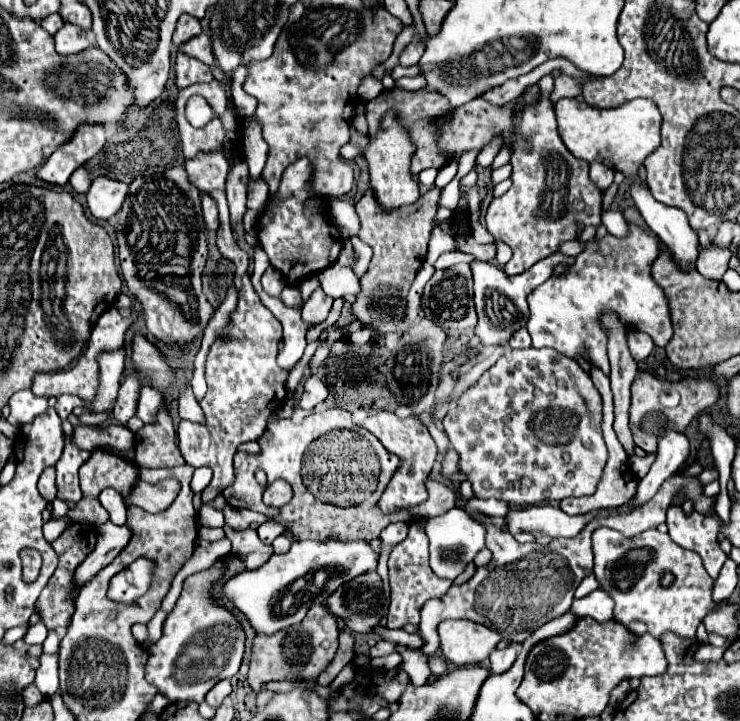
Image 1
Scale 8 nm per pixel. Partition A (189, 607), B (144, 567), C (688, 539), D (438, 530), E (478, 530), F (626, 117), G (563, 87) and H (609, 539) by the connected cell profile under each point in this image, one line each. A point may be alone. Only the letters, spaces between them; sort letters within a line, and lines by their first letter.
A
B
C
D E
F
G
H

